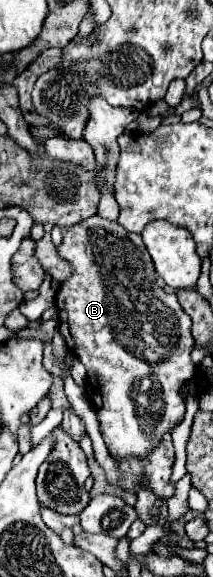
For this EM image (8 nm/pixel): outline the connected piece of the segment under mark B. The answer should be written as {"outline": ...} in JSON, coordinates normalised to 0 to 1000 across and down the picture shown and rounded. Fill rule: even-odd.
{"outline":[[[427,374],[399,385],[371,385],[352,392],[324,392],[315,399],[296,399],[296,423],[268,430],[286,447],[324,451],[343,458],[343,478],[305,489],[286,489],[268,510],[258,510],[258,530],[268,530],[268,548],[277,548],[277,572],[315,589],[315,603],[362,617],[362,624],[408,638],[408,686],[418,693],[446,700],[455,711],[455,724],[474,731],[474,752],[484,763],[521,783],[531,794],[681,794],[737,769],[746,759],[765,759],[765,752],[812,749],[822,738],[840,738],[840,731],[869,721],[869,690],[850,679],[859,662],[878,662],[887,655],[915,652],[915,631],[887,631],[887,614],[915,603],[915,589],[897,586],[897,551],[887,544],[859,544],[859,534],[840,530],[831,510],[784,510],[765,499],[737,496],[737,471],[718,464],[709,444],[681,433],[681,423],[662,416],[653,406],[615,406],[596,399],[577,399],[577,392],[559,392],[559,385],[521,385],[493,381],[474,374]],[[671,655],[709,655],[718,659],[718,686],[634,686],[634,669],[671,659]]]}

